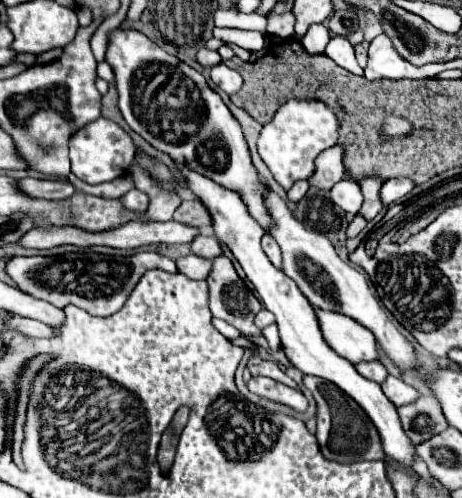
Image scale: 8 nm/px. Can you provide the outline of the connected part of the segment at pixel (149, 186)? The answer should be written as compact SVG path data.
M132 162L130 166L130 174L132 174L132 180L134 180L134 186L138 190L144 190L144 194L148 194L148 210L144 212L146 220L158 220L158 222L166 222L166 220L172 220L172 214L174 210L180 206L182 198L180 196L172 196L168 194L168 190L164 186L158 186L136 162Z

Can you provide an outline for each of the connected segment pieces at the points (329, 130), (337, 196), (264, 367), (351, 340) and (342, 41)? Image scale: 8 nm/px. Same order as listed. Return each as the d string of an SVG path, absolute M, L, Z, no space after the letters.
M290 100L282 104L274 118L264 124L258 138L258 154L284 190L296 180L306 180L314 172L314 158L338 140L338 120L320 100Z
M340 180L332 186L330 190L330 198L334 204L338 204L344 212L356 214L362 206L362 192L360 186L352 180Z
M254 356L254 358L248 360L248 370L252 376L268 376L268 378L272 378L272 380L278 380L278 382L282 382L282 384L288 384L288 386L300 390L298 384L296 384L292 378L288 378L288 376L278 368L276 362L270 362L270 360L263 360L262 358L258 358L258 356Z
M316 310L316 318L326 344L342 358L350 360L352 364L378 358L372 332L356 320L326 310Z
M334 36L326 50L324 50L326 56L330 56L338 66L342 66L344 70L352 72L352 74L362 74L362 68L358 66L356 62L356 56L354 56L354 46L344 38L344 36Z

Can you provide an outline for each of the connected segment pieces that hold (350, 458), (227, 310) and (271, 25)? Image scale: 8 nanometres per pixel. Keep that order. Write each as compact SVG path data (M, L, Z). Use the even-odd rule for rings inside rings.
M304 376L304 386L312 390L316 402L318 402L318 444L322 454L328 460L336 462L356 462L356 460L384 460L384 450L380 444L380 436L370 422L370 418L356 406L348 394L344 394L338 386L332 386L332 382L324 382L324 378L316 376Z
M220 254L212 260L212 270L208 274L208 286L210 286L210 312L214 318L222 318L228 324L232 324L234 328L238 328L242 334L250 336L262 336L262 330L254 324L254 316L260 312L262 304L260 300L244 286L244 282L240 280L240 276L236 274L232 262Z
M284 14L284 16L268 18L268 34L280 36L280 38L294 36L294 16L292 14Z

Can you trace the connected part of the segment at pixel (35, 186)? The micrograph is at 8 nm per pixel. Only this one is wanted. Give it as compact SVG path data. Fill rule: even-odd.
M22 178L18 180L18 188L32 198L44 198L44 200L64 200L74 194L74 186L70 182L54 182L54 180Z

